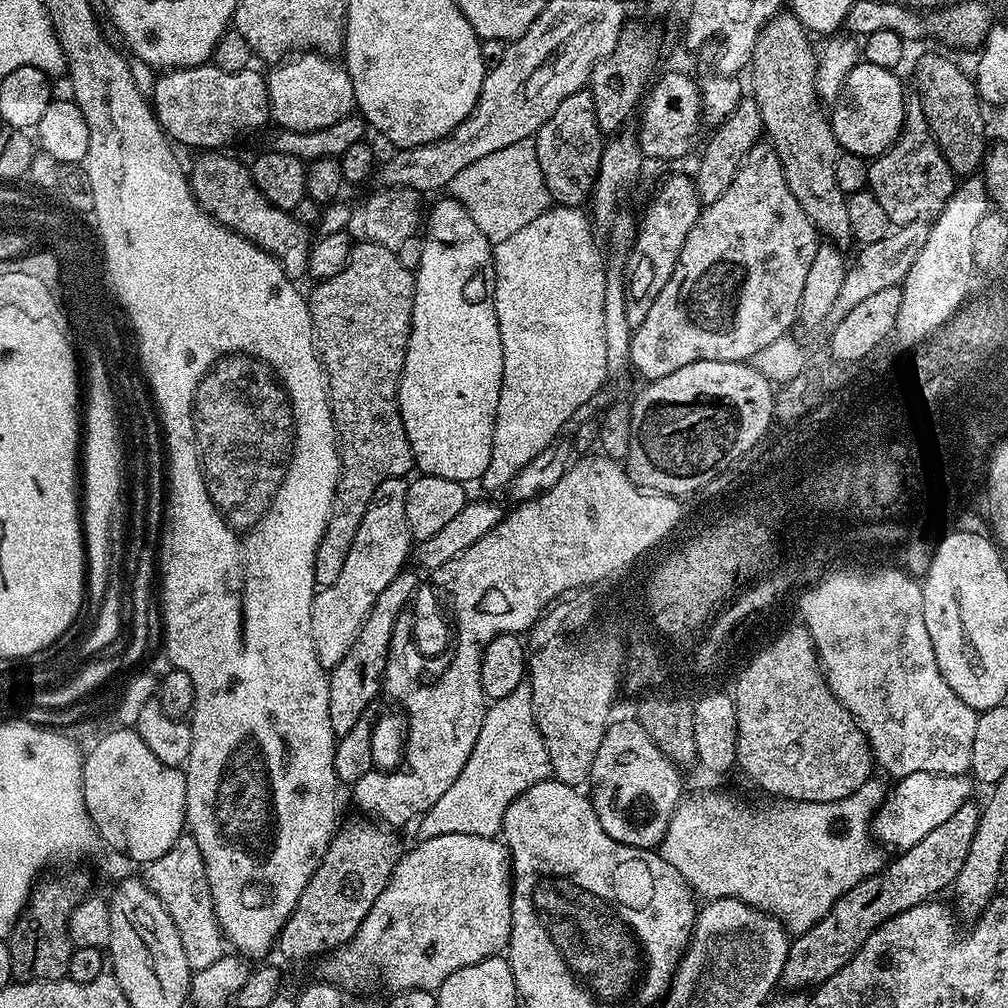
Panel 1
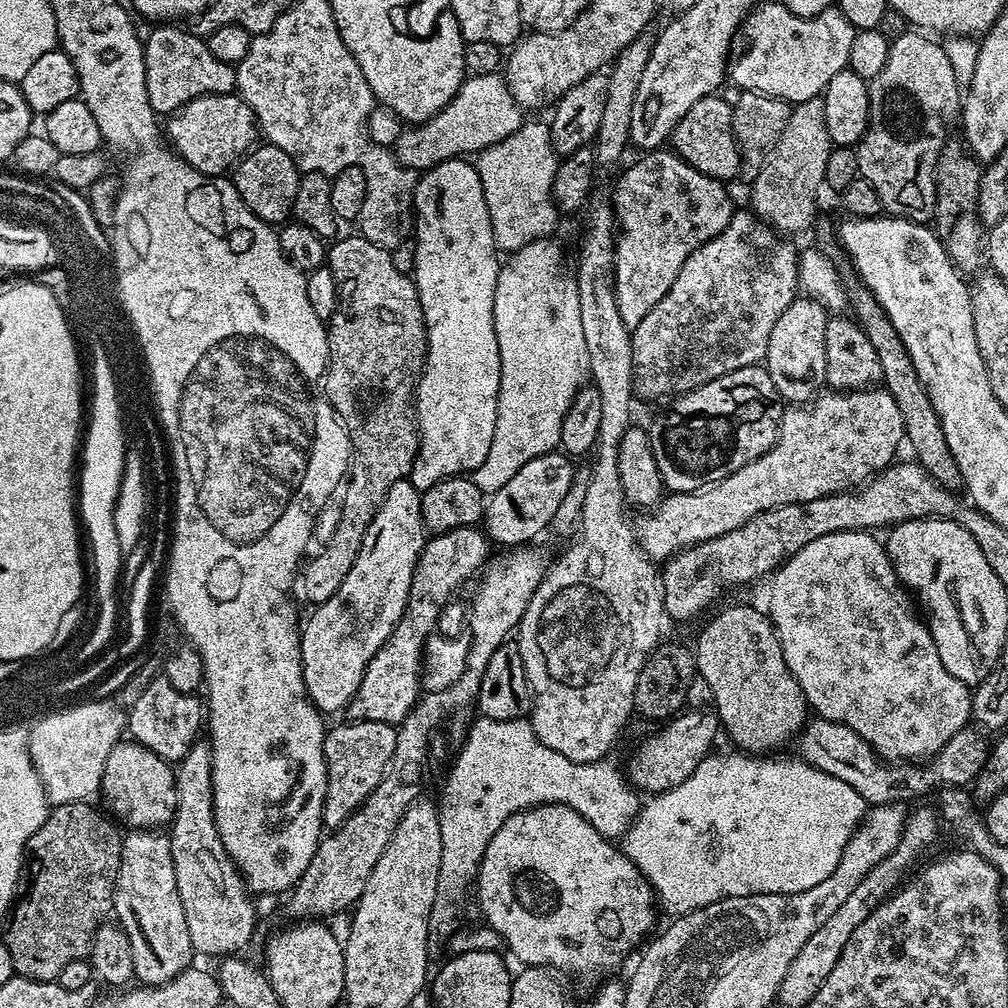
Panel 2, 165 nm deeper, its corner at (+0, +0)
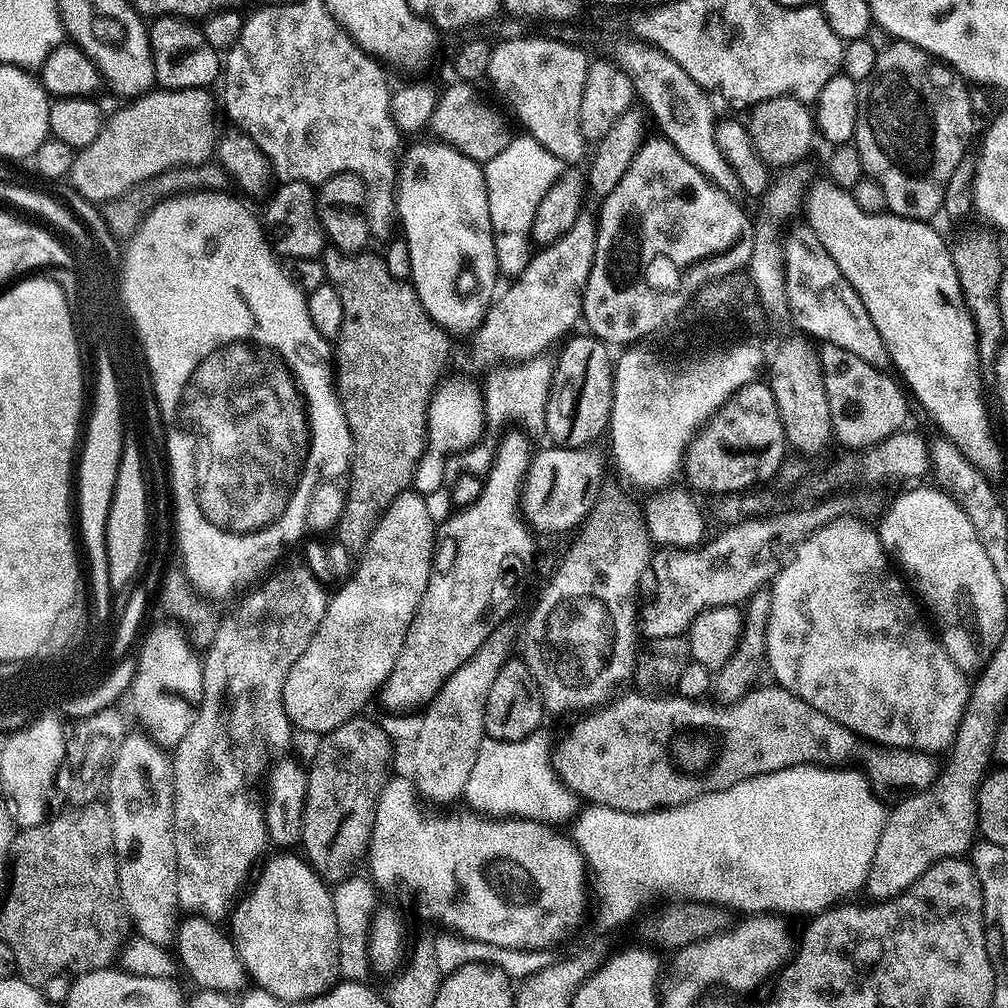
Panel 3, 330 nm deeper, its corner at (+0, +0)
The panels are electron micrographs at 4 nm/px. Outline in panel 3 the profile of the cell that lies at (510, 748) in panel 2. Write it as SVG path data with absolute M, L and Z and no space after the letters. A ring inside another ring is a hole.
M532 732L518 742L484 739L463 792L463 799L468 800L467 807L493 818L533 820L549 826L567 825L578 811L578 797L557 779L552 769L554 744L551 739L548 741L546 732Z

